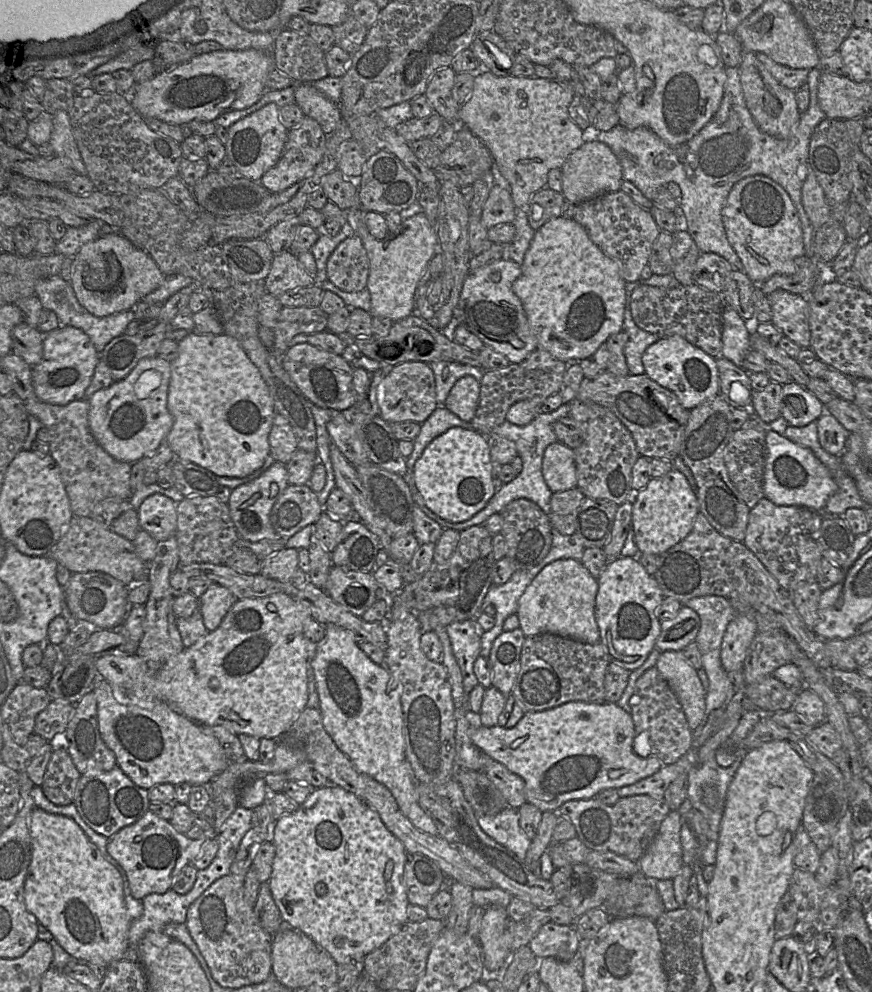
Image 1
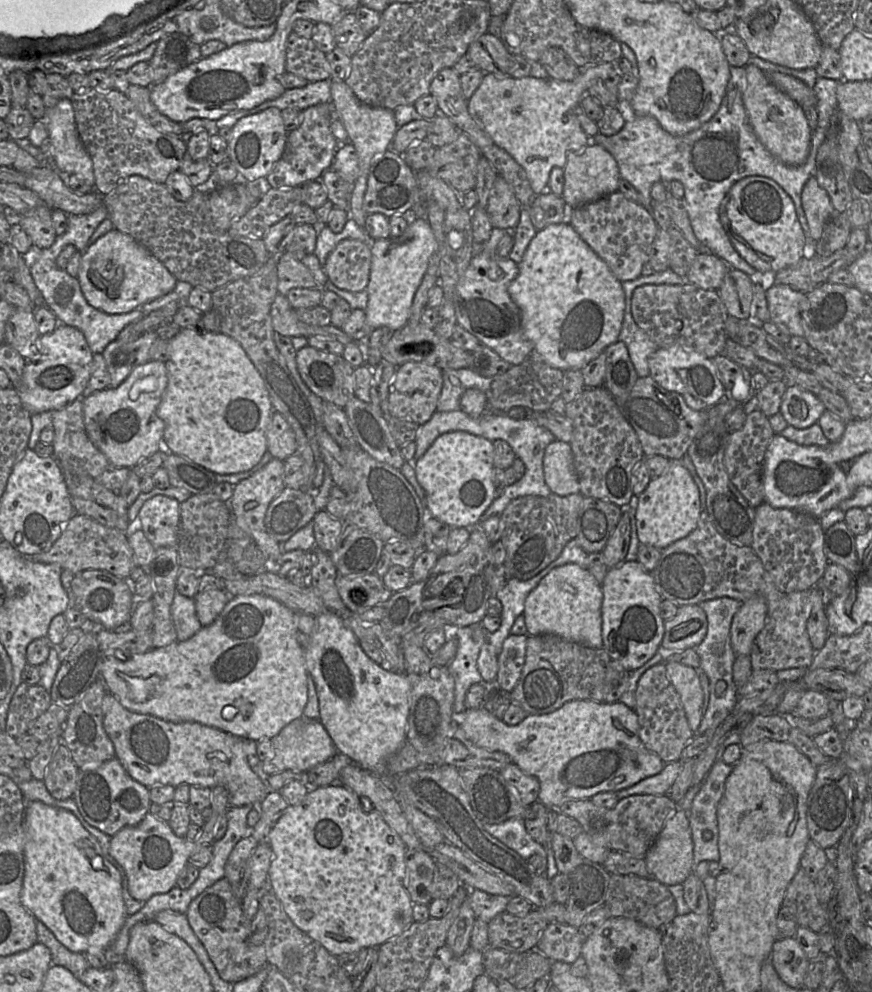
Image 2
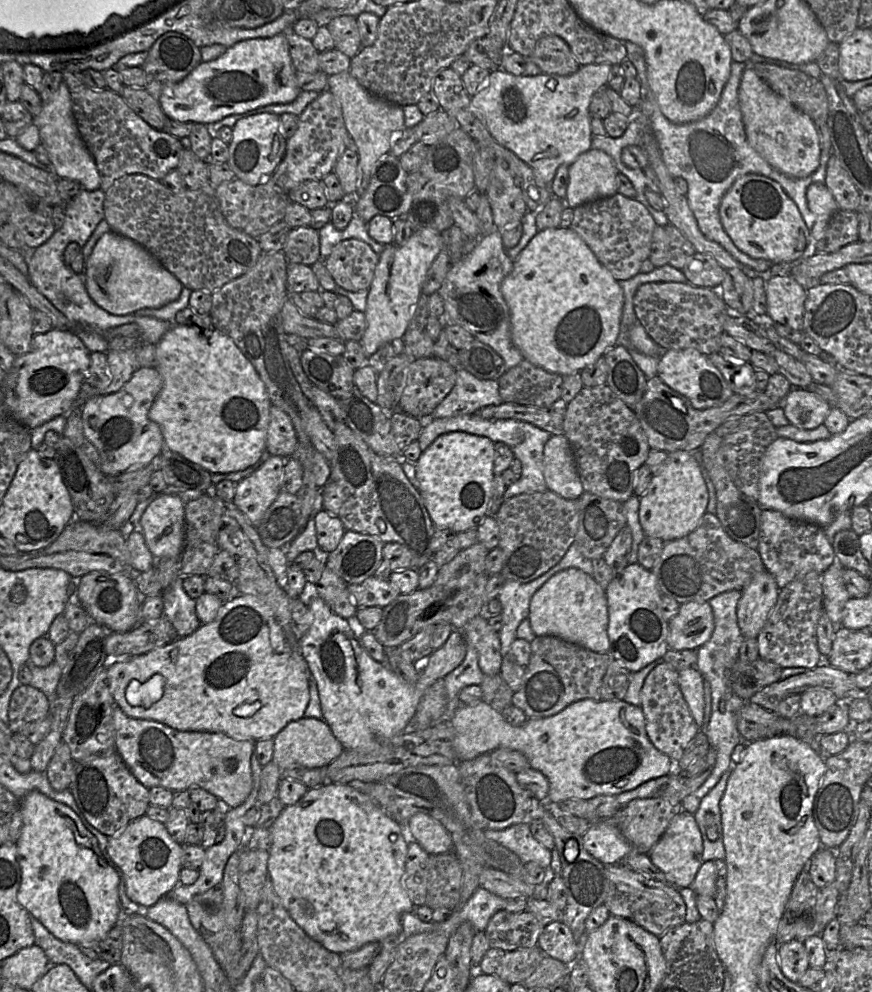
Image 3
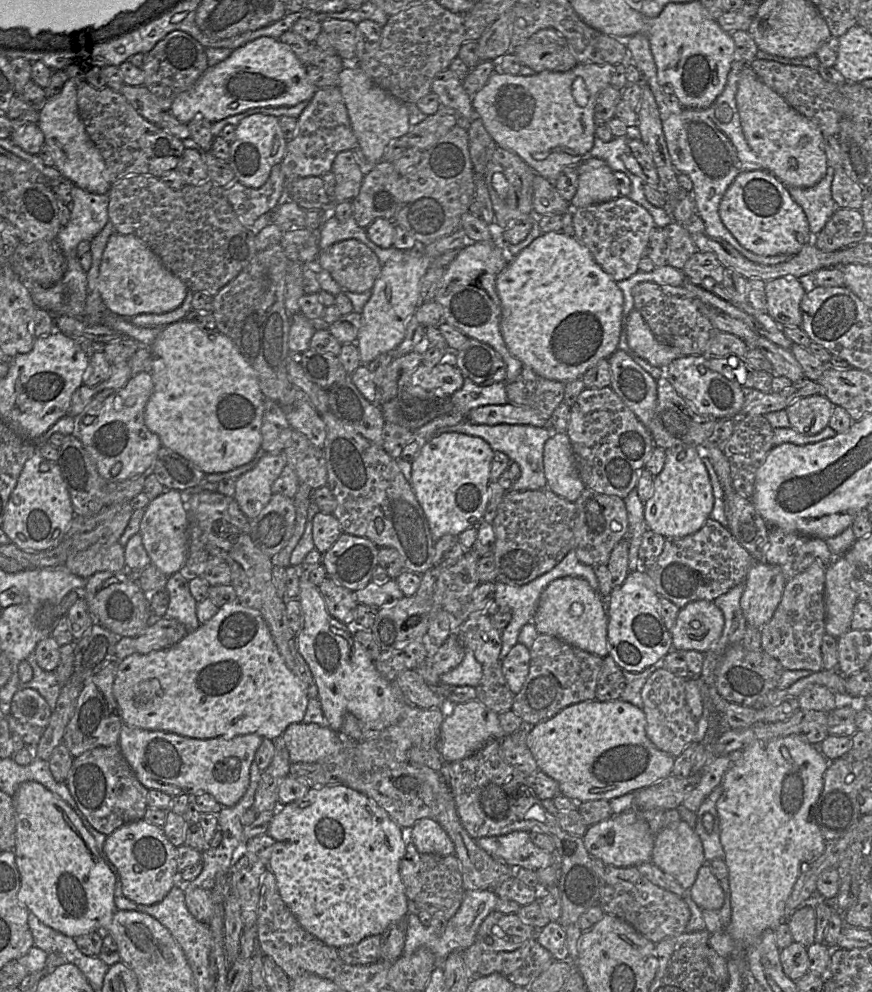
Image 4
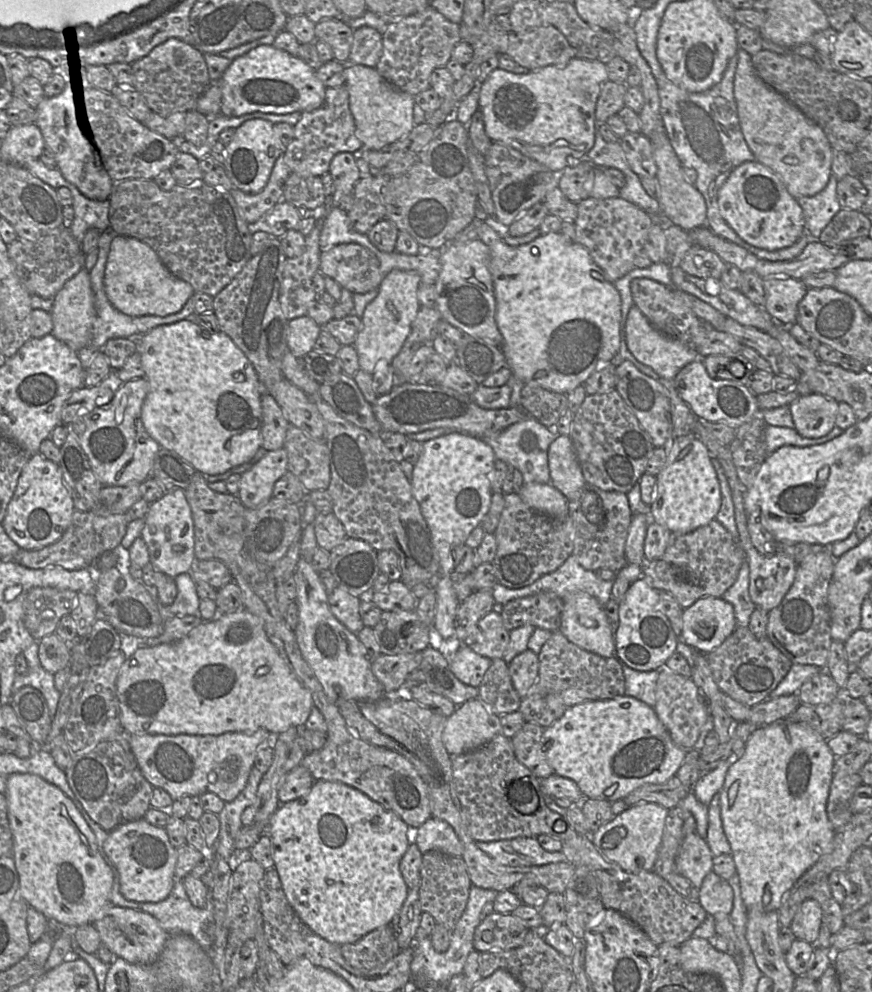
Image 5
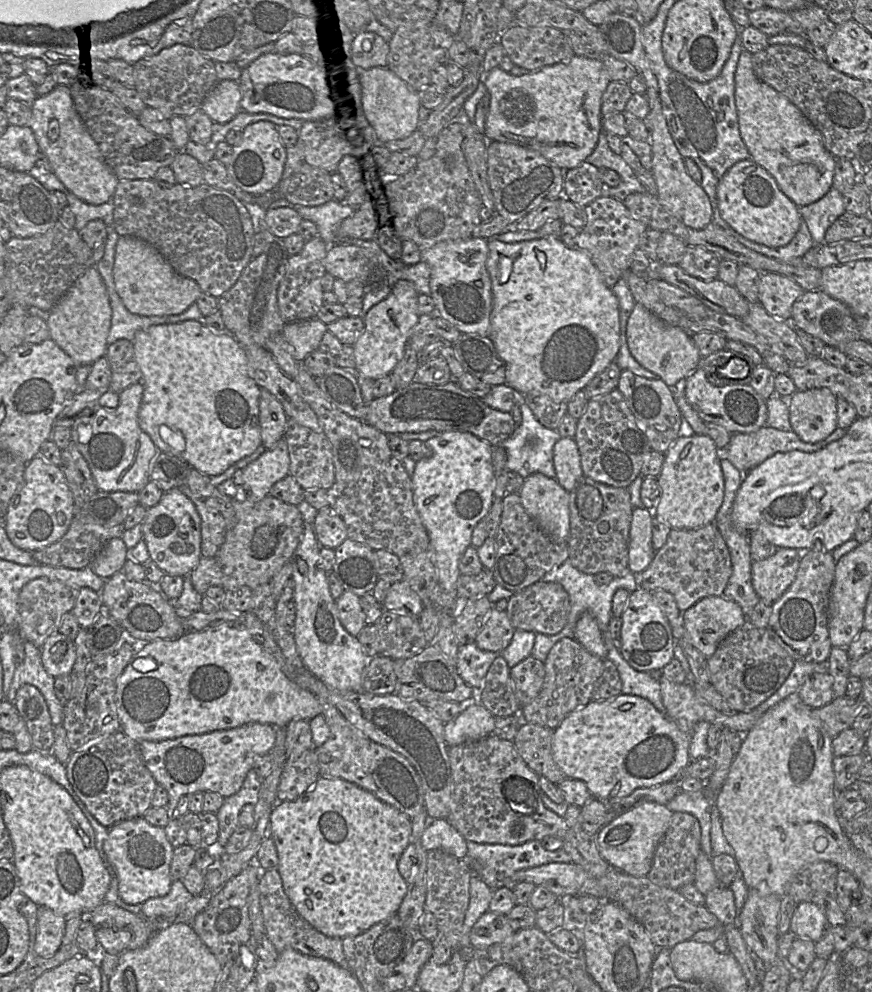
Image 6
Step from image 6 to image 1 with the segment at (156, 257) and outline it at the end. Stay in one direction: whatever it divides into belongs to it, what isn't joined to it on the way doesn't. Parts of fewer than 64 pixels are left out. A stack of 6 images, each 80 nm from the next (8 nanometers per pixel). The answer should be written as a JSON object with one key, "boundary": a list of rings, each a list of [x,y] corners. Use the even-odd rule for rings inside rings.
{"boundary":[[[117,231],[86,243],[75,255],[70,284],[78,302],[92,315],[103,317],[133,308],[164,281],[154,259]]]}

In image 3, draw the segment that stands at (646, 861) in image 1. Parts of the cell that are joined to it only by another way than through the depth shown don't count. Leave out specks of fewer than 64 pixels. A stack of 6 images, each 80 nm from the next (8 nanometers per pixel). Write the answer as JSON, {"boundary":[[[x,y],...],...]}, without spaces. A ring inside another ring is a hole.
{"boundary":[[[681,811],[670,822],[666,831],[655,844],[648,856],[651,862],[666,876],[667,880],[677,888],[690,887],[702,861],[702,837],[693,814]]]}

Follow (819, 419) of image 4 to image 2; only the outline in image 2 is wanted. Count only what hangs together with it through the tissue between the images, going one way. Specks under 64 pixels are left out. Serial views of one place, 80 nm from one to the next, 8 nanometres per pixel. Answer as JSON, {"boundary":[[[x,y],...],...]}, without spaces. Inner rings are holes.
{"boundary":[[[787,386],[780,413],[790,426],[806,429],[817,423],[825,411],[823,402],[815,394],[799,386]]]}

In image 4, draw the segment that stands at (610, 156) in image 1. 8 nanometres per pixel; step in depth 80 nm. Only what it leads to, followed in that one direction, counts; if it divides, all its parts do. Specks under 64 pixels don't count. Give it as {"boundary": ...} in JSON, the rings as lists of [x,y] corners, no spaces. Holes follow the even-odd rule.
{"boundary":[[[587,157],[578,165],[577,191],[570,202],[572,209],[607,202],[619,196],[617,181],[613,171],[605,161],[599,158]]]}

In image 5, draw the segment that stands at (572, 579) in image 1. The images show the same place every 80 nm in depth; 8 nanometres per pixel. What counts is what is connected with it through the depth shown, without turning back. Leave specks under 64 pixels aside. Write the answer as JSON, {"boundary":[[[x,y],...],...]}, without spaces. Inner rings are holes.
{"boundary":[[[578,591],[563,599],[559,632],[578,647],[597,654],[604,659],[615,656],[615,641],[604,607],[590,594]]]}

